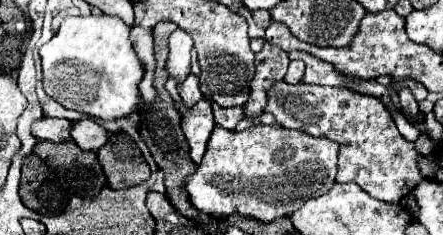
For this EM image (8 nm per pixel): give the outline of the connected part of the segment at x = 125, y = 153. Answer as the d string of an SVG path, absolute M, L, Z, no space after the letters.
M125 132L109 134L109 142L97 152L97 158L113 190L125 190L149 180L149 164Z

